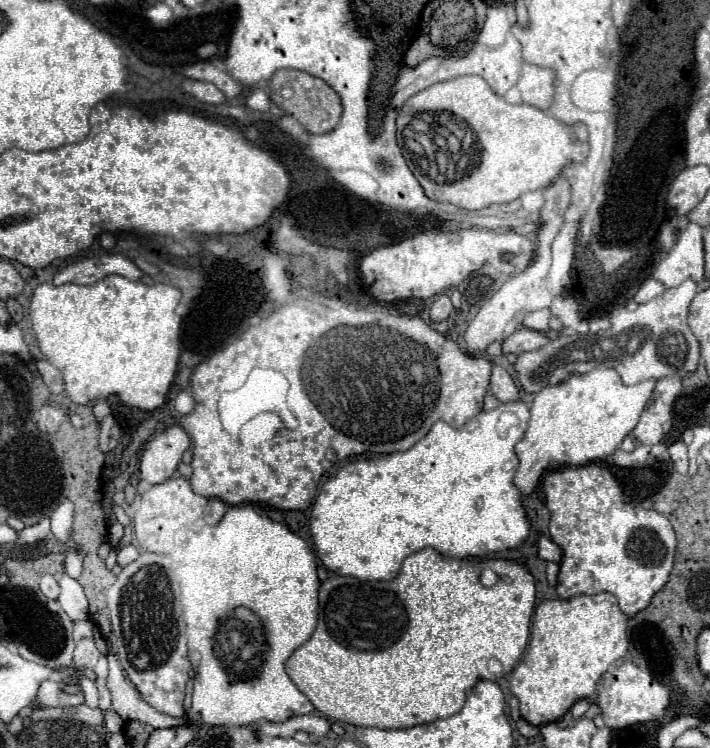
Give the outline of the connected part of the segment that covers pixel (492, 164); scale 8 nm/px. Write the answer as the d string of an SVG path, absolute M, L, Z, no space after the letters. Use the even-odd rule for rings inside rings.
M460 76L438 82L408 98L396 118L400 148L404 148L402 130L416 112L450 112L456 118L468 122L472 132L478 136L480 156L476 154L474 158L468 158L468 162L462 162L462 180L438 184L422 174L414 162L410 164L428 198L436 202L450 202L464 210L482 210L490 204L512 202L524 192L546 188L566 168L566 164L572 160L580 162L588 154L586 128L582 124L570 128L534 106L508 104L504 98L496 96L480 76ZM572 132L576 136L574 140Z

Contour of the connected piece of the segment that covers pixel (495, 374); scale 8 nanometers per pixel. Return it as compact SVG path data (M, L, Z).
M494 366L492 368L490 390L500 402L512 402L512 400L518 398L518 388L516 388L512 376L502 366Z

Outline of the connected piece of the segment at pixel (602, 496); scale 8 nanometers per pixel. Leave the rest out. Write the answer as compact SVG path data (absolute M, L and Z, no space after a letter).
M602 464L549 470L542 486L550 510L550 538L562 548L558 596L612 592L626 616L644 610L672 570L676 536L668 518L654 508L646 508L644 502L640 502L642 506L625 502L615 477Z

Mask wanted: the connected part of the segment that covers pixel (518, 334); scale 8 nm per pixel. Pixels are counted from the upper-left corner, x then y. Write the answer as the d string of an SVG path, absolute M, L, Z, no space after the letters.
M518 328L512 336L502 342L502 354L522 354L528 350L538 350L544 346L548 338L542 332L534 332L530 328Z

